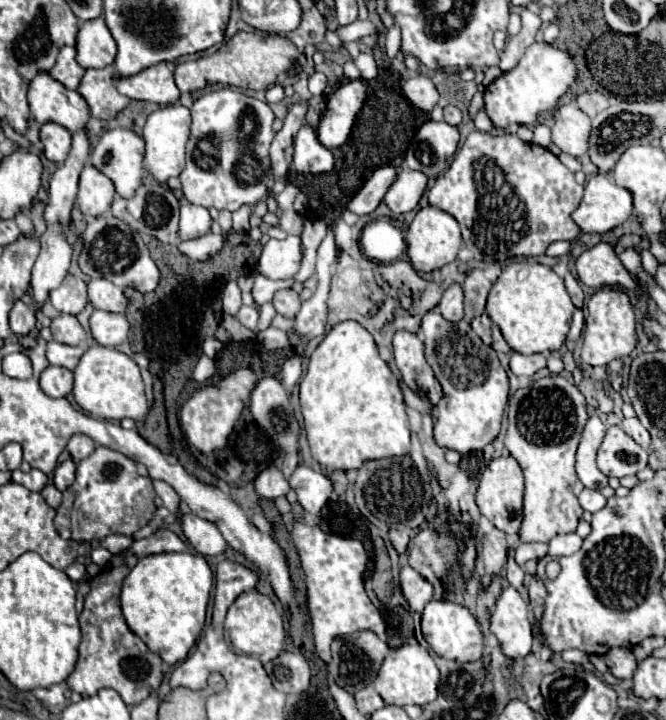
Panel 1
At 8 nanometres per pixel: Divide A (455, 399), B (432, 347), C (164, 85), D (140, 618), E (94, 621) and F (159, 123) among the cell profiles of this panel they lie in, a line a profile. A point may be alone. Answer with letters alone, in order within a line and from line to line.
A B
C
D
E
F

